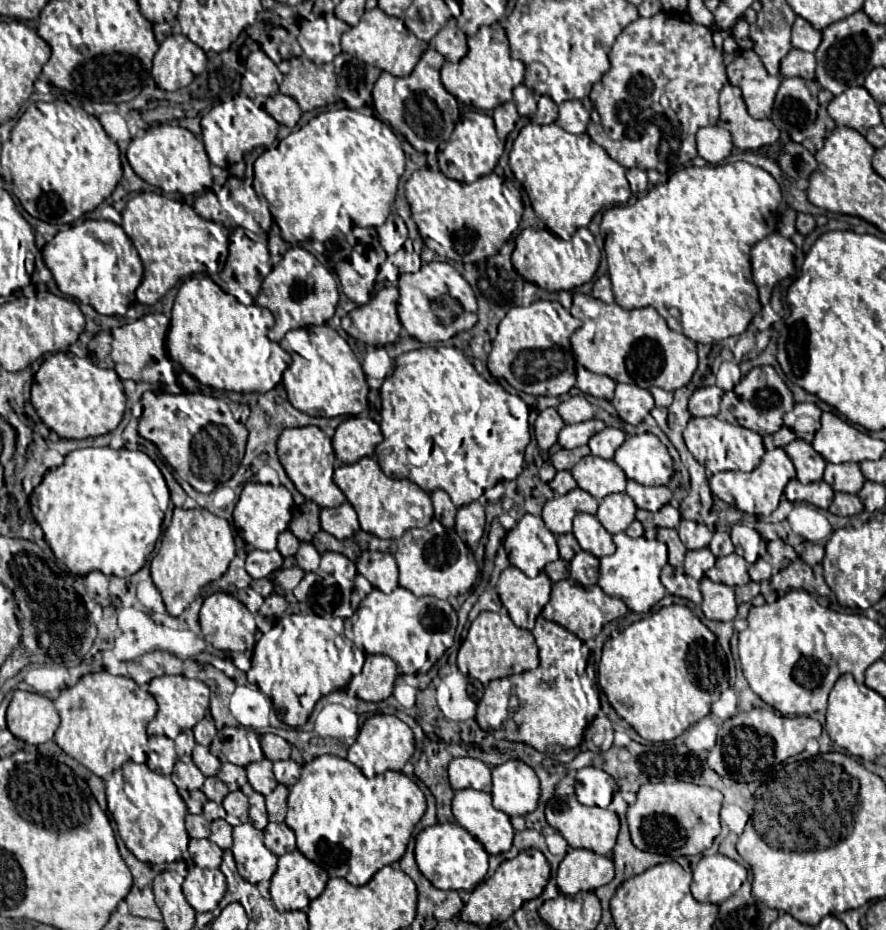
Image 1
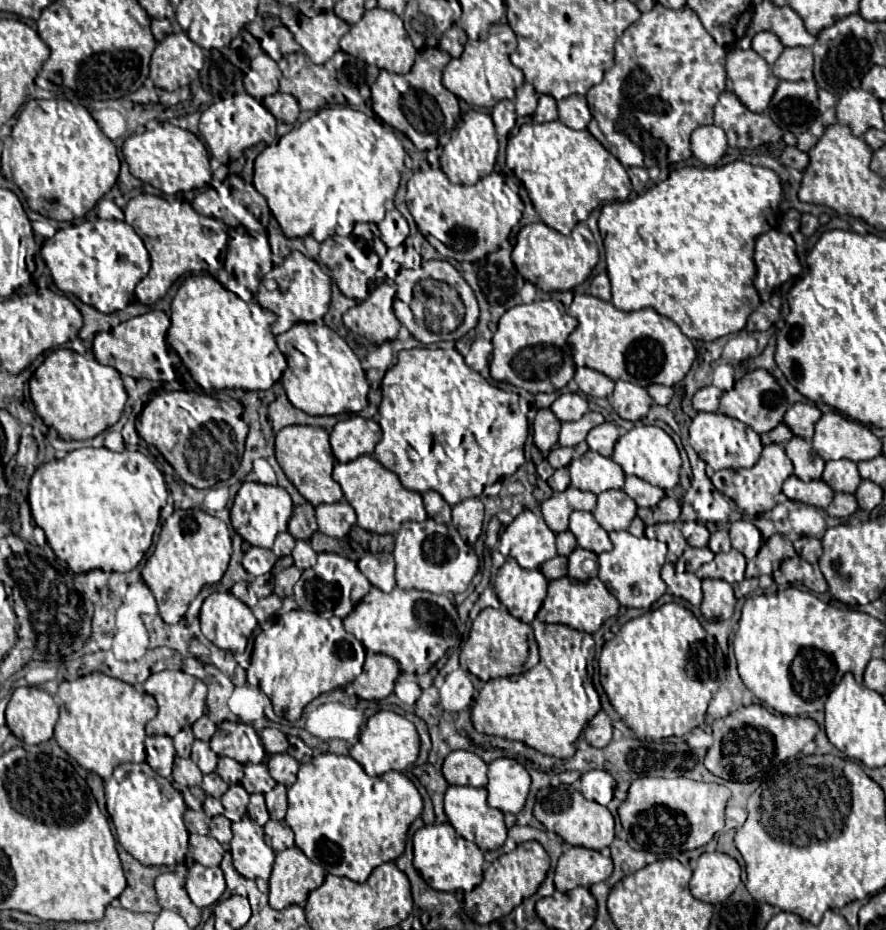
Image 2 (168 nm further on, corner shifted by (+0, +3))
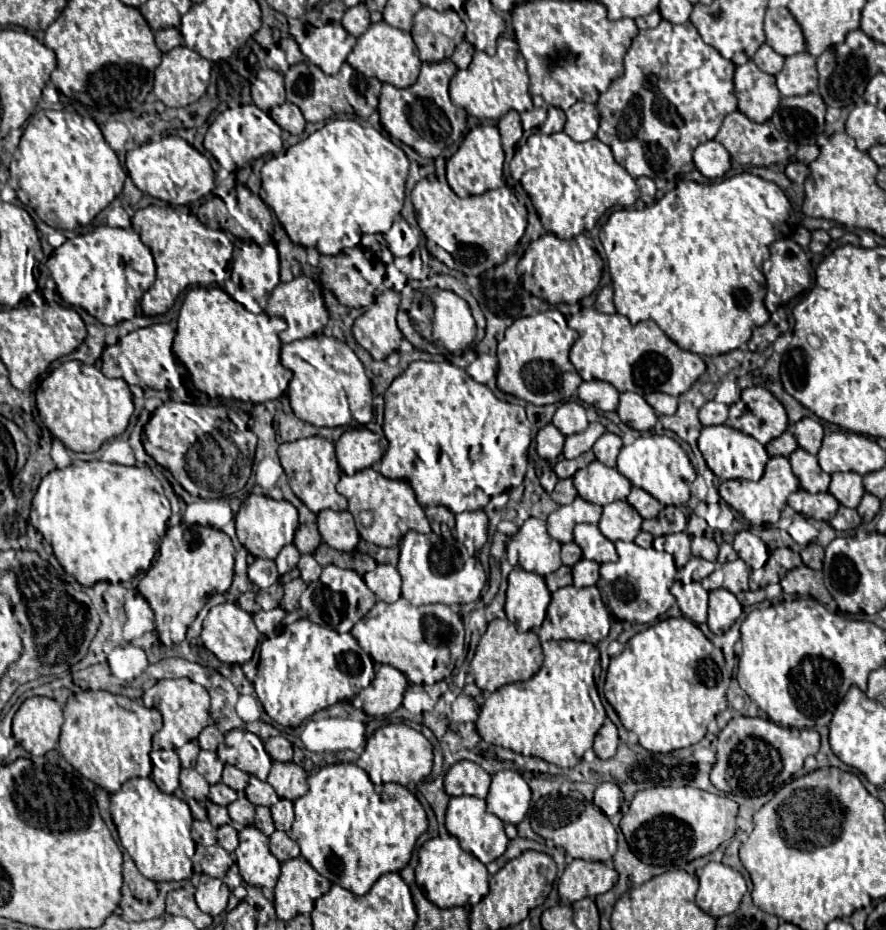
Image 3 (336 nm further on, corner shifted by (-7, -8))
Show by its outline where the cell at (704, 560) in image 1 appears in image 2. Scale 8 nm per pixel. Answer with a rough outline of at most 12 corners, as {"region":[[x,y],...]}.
{"region":[[687,547],[675,563],[679,573],[695,573],[711,563],[709,547]]}

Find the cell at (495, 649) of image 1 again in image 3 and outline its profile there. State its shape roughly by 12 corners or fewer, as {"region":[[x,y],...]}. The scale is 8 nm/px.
{"region":[[492,620],[470,662],[484,692],[542,666],[534,632]]}

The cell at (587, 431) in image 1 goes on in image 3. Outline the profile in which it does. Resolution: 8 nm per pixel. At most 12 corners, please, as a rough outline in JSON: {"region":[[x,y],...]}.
{"region":[[600,422],[566,436],[564,458],[588,452],[606,428]]}

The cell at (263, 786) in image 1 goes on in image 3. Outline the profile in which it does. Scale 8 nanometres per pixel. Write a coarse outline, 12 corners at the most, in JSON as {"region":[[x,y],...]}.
{"region":[[250,776],[246,796],[254,806],[278,802],[268,782]]}

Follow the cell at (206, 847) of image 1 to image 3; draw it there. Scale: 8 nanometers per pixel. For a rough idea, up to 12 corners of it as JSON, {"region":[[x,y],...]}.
{"region":[[220,844],[198,846],[193,871],[224,878],[234,864]]}

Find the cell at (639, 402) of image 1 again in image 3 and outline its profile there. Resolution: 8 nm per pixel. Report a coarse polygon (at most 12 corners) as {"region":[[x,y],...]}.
{"region":[[620,394],[618,416],[638,432],[652,430],[654,408],[640,394]]}

